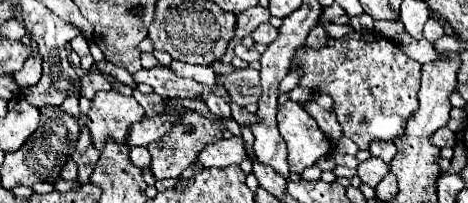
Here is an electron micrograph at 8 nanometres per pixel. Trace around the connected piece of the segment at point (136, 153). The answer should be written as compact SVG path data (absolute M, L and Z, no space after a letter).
M131 147L129 157L131 157L133 165L137 165L137 167L141 167L141 169L143 169L143 167L149 167L149 163L151 163L151 155L149 155L147 147Z

